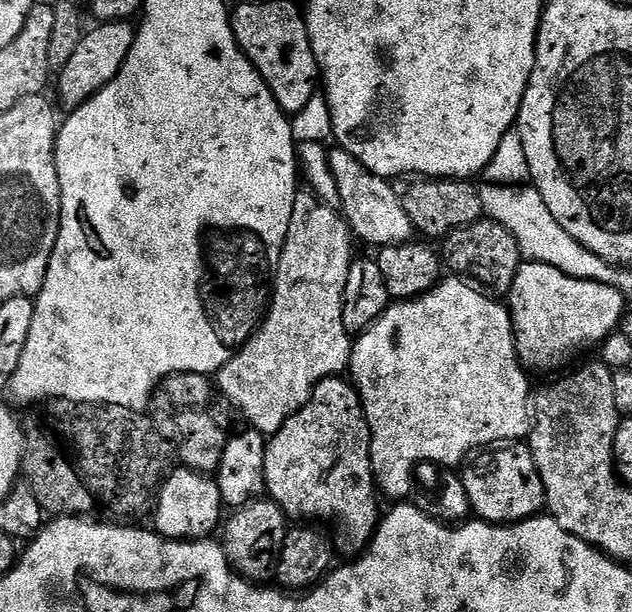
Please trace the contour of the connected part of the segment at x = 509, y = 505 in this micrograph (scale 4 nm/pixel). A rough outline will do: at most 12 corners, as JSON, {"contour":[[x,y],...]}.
{"contour":[[496,446],[462,468],[472,512],[496,525],[534,519],[547,498],[530,446]]}

